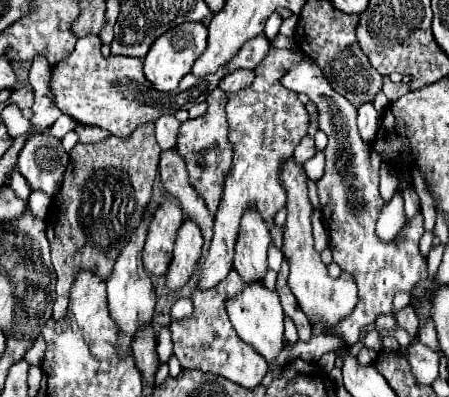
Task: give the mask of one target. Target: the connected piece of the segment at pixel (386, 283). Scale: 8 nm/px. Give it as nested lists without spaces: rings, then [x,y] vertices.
[[[304,56],[304,62],[298,62],[298,66],[290,66],[290,70],[286,70],[286,74],[282,76],[282,86],[292,92],[306,94],[318,106],[318,124],[320,130],[328,136],[328,146],[324,150],[326,172],[316,182],[322,204],[322,220],[330,236],[330,250],[334,256],[332,260],[340,266],[342,272],[352,274],[358,284],[358,304],[340,324],[328,328],[322,322],[312,322],[312,326],[320,326],[326,334],[342,338],[346,346],[354,346],[364,326],[372,324],[380,314],[390,314],[396,292],[404,290],[410,294],[410,290],[420,280],[426,280],[426,258],[422,258],[418,250],[418,242],[424,234],[422,214],[416,214],[402,228],[398,242],[382,242],[374,232],[380,208],[384,206],[384,200],[378,192],[378,170],[382,158],[374,154],[372,146],[362,142],[356,126],[356,108],[350,106],[344,96],[332,90],[322,70],[308,56]]]

